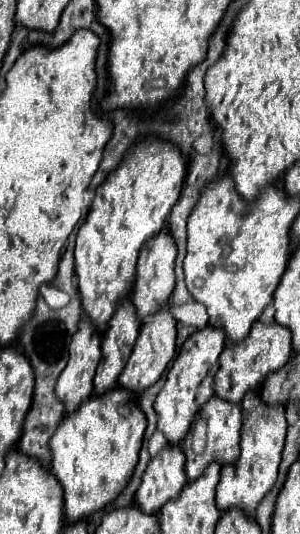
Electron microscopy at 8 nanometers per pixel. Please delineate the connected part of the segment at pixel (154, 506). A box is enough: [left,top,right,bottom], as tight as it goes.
[135,445,187,513]

